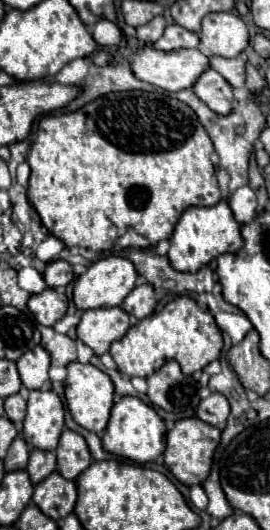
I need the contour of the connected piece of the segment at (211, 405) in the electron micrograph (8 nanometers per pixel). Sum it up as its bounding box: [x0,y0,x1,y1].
[196,392,230,428]

